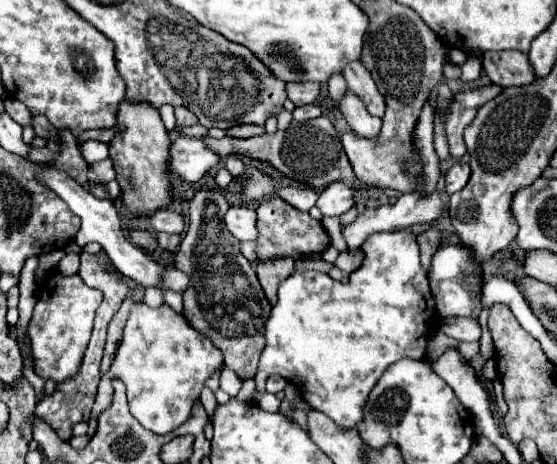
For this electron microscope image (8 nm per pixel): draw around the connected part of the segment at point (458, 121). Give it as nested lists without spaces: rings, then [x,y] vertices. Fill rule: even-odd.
[[[488,85],[488,87],[480,87],[480,89],[474,89],[474,91],[464,91],[464,93],[454,95],[454,103],[450,105],[450,111],[444,117],[452,157],[460,159],[466,153],[466,145],[464,145],[464,139],[462,139],[464,129],[476,117],[476,111],[480,109],[480,105],[494,99],[500,91],[502,89],[496,87],[496,85]]]

